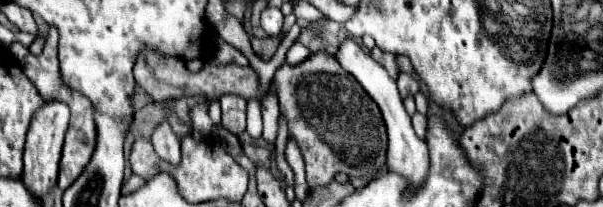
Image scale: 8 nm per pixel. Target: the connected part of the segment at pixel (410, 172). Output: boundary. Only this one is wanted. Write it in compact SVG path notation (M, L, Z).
M353 40L343 42L339 46L339 50L335 52L335 58L349 74L355 76L355 80L375 100L375 104L379 106L379 110L383 114L385 128L387 128L387 138L389 138L389 144L387 144L387 166L389 166L389 170L393 170L397 174L403 174L411 182L411 186L421 186L427 172L429 172L429 152L427 152L425 140L421 140L415 134L413 126L411 126L411 116L405 112L403 98L397 90L397 82L387 74L387 70L381 64L377 64L371 58L371 54L365 54Z

